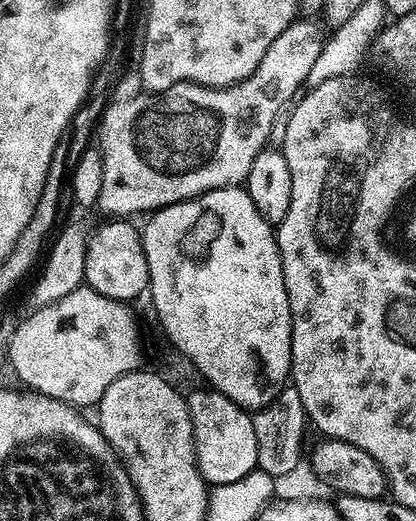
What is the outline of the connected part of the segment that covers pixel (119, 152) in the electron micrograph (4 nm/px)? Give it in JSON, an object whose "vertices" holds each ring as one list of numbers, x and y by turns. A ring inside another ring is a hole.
{"vertices":[[297,21,289,25,281,35,266,49,266,57,258,61,258,69,250,77,246,77,241,83,235,83,229,87,204,87,200,83,175,83,170,89,162,93,139,93,129,99,120,99,109,102,100,117,98,124,98,146,102,153,102,193,100,194,99,210,104,210,108,217,136,217,139,211,151,213,159,211,161,207,169,207,172,203,180,203,183,199,194,199,198,195,205,195,207,191,216,191,220,187,231,187,245,182,250,173,250,165,254,165,254,157,258,157,260,151,269,146,271,138,271,126,274,125,275,115,289,106,294,89,308,82,310,68,314,61,318,61,318,53,324,47,324,39,320,31,312,21]]}

